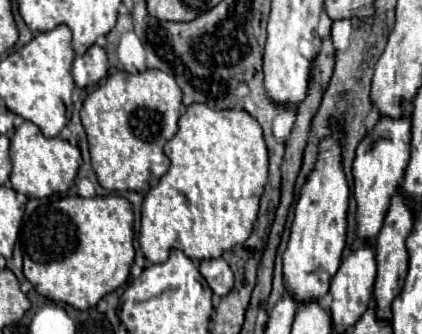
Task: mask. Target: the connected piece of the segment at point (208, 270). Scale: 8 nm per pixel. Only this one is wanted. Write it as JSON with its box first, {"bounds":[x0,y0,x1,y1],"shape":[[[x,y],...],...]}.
{"bounds":[200,257,234,297],"shape":[[[220,257],[220,259],[208,259],[200,263],[200,273],[206,279],[208,287],[214,291],[214,295],[218,297],[226,297],[232,291],[234,285],[234,275],[228,267],[228,263]]]}

